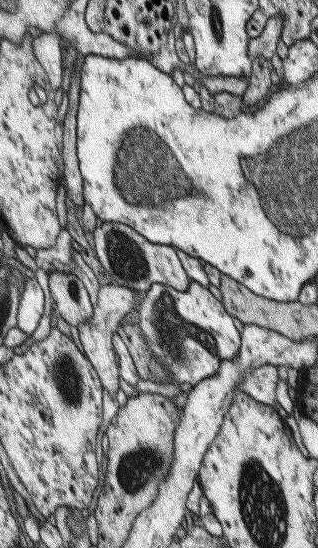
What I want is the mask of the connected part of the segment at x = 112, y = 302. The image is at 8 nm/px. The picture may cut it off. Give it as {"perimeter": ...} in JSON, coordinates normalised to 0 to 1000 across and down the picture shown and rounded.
{"perimeter":[[[362,518],[311,522],[305,557],[289,560],[289,575],[267,588],[239,595],[248,608],[248,628],[255,628],[289,672],[305,675],[318,701],[327,701],[330,712],[343,715],[349,724],[362,723],[371,714],[371,661],[349,628],[349,615],[358,611],[381,580],[421,566],[428,557],[425,536],[409,526]]]}

